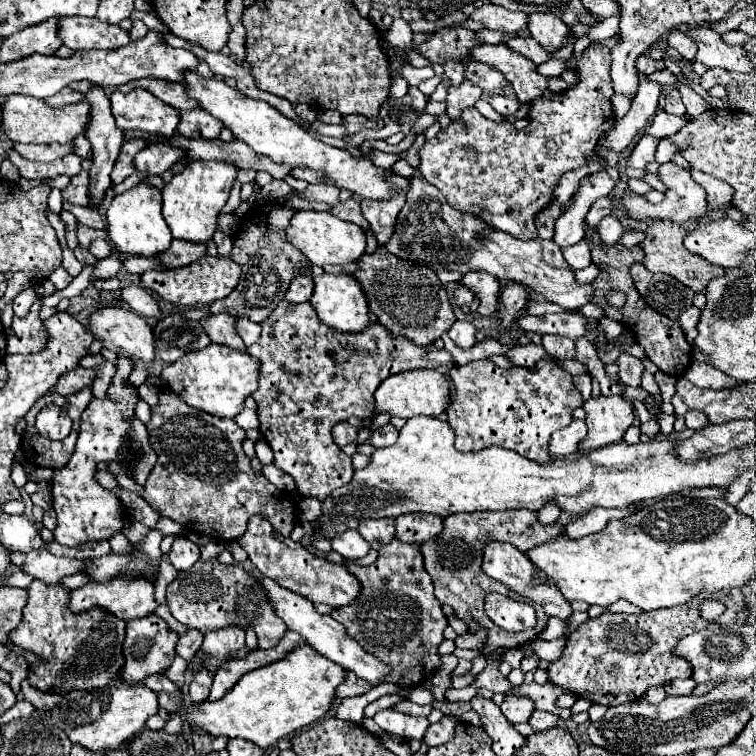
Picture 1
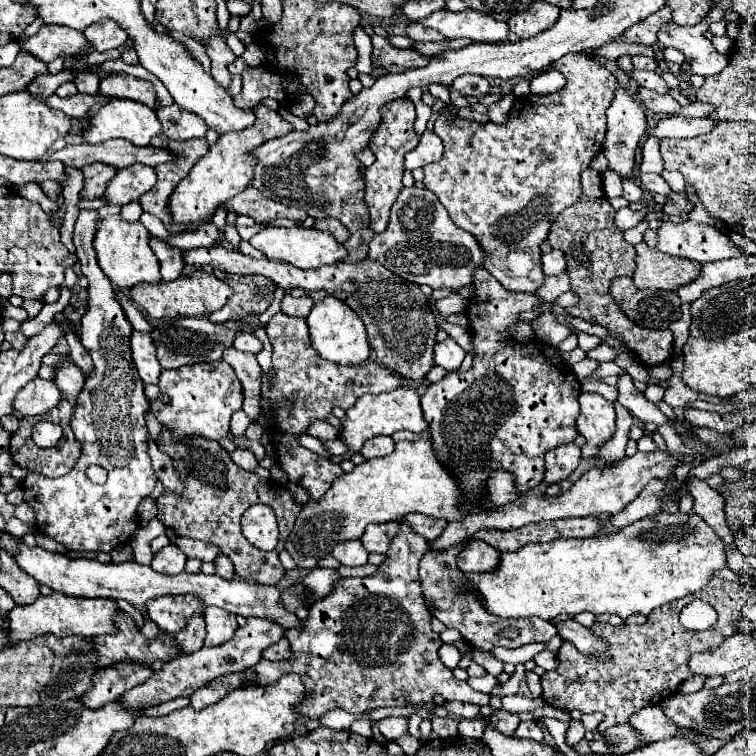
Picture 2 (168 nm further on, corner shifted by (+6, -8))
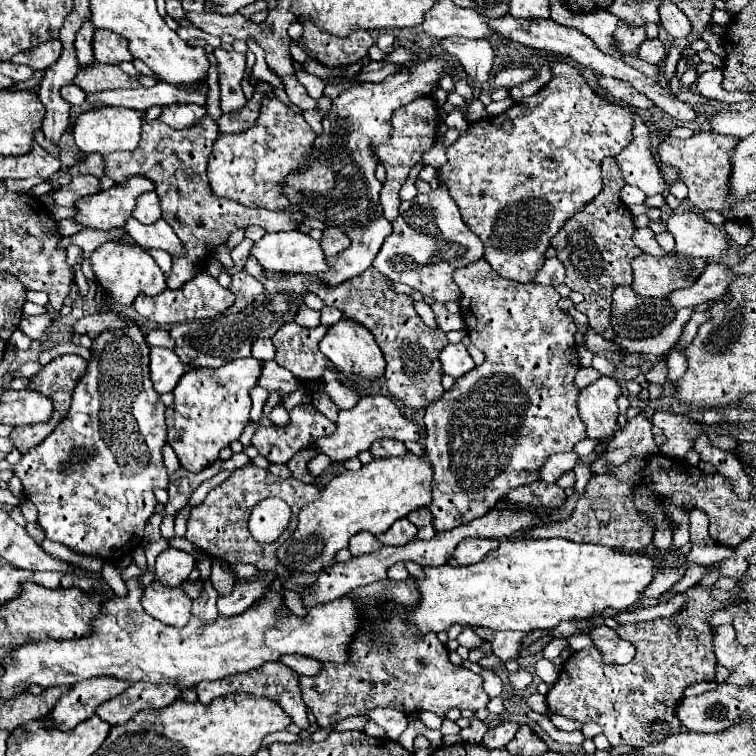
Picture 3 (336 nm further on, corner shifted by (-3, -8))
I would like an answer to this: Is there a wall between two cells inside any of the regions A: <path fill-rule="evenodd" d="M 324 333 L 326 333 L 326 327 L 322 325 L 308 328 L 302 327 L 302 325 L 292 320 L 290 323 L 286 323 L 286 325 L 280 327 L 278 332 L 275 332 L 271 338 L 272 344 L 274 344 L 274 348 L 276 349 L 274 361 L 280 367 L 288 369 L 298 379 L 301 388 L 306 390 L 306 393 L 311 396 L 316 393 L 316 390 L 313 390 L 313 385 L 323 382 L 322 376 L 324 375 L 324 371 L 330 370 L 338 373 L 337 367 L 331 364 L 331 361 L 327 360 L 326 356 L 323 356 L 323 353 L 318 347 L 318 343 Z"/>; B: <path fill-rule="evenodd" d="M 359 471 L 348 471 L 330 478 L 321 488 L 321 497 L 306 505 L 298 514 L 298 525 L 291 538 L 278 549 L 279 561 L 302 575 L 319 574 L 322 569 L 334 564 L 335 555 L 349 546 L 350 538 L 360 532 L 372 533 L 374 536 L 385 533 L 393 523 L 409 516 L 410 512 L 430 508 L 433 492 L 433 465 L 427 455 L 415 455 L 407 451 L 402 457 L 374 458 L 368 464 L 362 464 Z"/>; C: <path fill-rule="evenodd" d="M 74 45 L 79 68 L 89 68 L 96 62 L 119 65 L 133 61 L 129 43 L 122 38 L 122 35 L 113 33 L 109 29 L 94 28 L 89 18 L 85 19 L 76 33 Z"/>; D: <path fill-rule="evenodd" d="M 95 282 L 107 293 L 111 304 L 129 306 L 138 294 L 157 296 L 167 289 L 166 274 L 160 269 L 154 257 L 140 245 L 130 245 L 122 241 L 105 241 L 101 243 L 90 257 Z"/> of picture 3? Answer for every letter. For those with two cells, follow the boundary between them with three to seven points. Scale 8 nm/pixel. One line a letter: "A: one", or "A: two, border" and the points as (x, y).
A: one
B: one
C: two, border (96, 28), (92, 37), (92, 48), (96, 61)
D: one

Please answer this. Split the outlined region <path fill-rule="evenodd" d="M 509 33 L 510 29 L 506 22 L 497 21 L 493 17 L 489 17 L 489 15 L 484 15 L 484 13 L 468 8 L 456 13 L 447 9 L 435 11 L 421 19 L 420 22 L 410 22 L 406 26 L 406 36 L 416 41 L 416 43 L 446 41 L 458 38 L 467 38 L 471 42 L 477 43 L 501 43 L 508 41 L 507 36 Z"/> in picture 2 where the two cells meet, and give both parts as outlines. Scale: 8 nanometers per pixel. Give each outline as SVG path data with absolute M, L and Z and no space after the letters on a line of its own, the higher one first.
M468 8L456 13L447 9L435 11L421 19L420 24L440 31L448 40L467 38L477 43L508 41L507 36L510 33L506 22Z
M410 22L406 26L406 36L416 41L416 43L446 41L448 37L444 37L440 31L424 27L420 22Z

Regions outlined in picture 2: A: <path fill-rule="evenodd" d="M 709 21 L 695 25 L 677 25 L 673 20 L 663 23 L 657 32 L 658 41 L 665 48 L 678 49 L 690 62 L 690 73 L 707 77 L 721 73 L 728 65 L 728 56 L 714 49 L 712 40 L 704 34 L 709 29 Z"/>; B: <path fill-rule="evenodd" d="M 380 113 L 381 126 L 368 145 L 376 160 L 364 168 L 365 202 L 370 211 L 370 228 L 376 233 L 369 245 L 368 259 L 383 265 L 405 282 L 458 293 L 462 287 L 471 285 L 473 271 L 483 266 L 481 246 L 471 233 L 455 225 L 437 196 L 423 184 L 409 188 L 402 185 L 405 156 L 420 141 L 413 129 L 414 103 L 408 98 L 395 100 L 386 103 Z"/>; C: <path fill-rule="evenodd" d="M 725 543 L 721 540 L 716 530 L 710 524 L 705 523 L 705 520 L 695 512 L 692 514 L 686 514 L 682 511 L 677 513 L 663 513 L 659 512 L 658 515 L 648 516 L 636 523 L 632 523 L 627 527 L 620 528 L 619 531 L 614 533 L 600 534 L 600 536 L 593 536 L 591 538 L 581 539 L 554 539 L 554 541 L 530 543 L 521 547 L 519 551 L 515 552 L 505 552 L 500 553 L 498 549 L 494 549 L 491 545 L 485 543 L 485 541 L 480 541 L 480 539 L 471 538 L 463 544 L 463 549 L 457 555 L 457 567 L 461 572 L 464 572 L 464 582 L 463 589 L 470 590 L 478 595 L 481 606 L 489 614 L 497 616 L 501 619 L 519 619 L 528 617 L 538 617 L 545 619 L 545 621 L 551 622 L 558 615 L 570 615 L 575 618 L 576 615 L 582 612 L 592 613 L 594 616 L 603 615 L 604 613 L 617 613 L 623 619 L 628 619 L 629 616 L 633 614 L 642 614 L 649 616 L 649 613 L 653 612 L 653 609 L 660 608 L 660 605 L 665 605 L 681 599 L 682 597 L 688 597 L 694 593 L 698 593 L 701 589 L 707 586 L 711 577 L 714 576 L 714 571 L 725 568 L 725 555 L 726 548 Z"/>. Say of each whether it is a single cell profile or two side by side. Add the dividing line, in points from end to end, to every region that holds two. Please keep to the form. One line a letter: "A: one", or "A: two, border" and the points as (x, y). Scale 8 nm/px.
A: one
B: two, border (403, 187), (392, 202), (386, 227), (376, 234)
C: two, border (500, 553), (496, 566), (491, 570), (464, 573)

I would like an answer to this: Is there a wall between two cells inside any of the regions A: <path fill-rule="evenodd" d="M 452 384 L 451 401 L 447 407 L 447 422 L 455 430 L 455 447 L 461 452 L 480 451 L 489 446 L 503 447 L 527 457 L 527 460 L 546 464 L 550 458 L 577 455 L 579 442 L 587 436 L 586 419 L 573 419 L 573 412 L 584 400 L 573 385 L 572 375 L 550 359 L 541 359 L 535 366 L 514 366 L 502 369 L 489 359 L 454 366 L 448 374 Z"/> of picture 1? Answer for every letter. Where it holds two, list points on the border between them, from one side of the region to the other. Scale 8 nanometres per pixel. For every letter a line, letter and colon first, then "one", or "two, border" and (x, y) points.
A: two, border (573, 419), (569, 424), (558, 428), (551, 435), (548, 442), (548, 450), (551, 456)

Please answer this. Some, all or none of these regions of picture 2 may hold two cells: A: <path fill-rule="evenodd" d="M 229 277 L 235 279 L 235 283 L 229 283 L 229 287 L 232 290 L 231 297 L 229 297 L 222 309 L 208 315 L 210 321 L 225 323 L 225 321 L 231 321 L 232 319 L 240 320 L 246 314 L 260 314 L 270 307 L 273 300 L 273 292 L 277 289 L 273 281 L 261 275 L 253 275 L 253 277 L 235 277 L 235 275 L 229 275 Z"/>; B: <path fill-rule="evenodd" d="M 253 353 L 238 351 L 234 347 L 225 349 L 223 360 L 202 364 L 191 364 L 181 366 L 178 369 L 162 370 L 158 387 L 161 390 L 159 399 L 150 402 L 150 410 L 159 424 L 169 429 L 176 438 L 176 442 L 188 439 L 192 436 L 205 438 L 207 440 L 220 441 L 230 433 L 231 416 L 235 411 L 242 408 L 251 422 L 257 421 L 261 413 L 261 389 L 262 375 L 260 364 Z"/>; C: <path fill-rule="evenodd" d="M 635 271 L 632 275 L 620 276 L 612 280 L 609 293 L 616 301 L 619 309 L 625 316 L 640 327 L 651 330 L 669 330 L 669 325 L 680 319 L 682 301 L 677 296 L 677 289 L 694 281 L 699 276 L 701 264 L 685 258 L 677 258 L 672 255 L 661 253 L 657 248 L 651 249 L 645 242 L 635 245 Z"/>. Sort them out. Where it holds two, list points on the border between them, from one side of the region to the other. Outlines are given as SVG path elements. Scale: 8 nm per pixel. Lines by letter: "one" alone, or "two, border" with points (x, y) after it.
A: one
B: two, border (223, 360), (233, 369), (241, 383), (242, 407)
C: two, border (631, 275), (630, 279), (639, 288), (657, 288), (675, 292)

